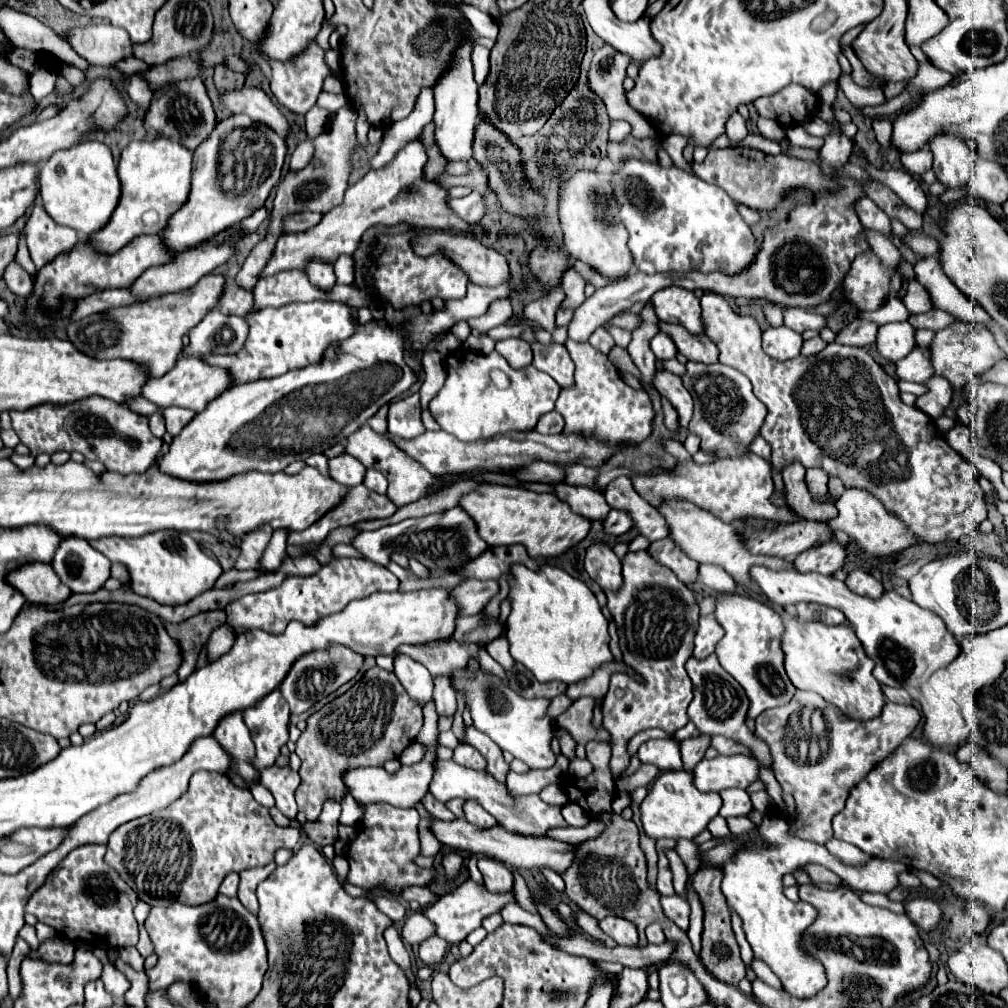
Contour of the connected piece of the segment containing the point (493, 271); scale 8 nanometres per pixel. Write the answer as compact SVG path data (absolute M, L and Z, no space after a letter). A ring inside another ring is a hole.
M415 230L413 238L411 238L411 248L427 258L433 256L437 252L445 254L453 264L457 264L463 274L469 278L469 282L473 284L481 284L481 286L499 286L505 280L509 280L509 270L507 270L507 260L505 256L501 256L499 252L483 246L479 240L463 236L463 234L455 234L449 230L435 230L435 232L423 232L423 230Z

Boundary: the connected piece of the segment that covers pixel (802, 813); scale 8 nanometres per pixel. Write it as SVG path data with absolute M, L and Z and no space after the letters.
M797 690L791 702L779 708L771 708L757 716L755 720L755 736L759 736L765 744L769 744L769 752L773 758L773 772L777 782L783 790L783 810L775 810L789 826L795 828L795 836L801 840L809 840L815 844L825 844L833 838L831 818L843 810L843 804L851 792L865 776L871 772L883 756L895 750L907 736L913 734L915 726L919 724L921 714L915 706L903 706L885 700L883 712L873 720L851 720L839 712L833 704L827 704L815 692L801 692Z

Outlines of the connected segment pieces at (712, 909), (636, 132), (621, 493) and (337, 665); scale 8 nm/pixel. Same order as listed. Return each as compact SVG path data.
M719 868L699 870L693 878L693 888L701 896L703 910L705 910L705 930L703 930L699 960L713 978L717 978L725 984L737 986L739 980L745 978L745 964L739 956L739 944L737 944L733 928L731 928L731 914L729 914L729 906L725 902L725 896L721 892L721 880L723 880L723 872Z
M601 46L593 60L591 60L591 68L587 72L587 86L589 90L593 90L605 104L607 114L611 120L627 120L631 124L631 134L635 138L659 138L659 134L655 132L655 128L651 128L651 124L647 124L647 120L643 120L643 116L639 116L625 98L625 90L623 90L623 80L625 80L625 70L629 66L629 58L625 54L619 54L615 48L611 46Z
M615 478L605 488L605 500L611 508L625 510L633 518L635 530L639 530L649 542L661 540L669 534L663 516L659 516L659 512L635 492L629 478Z
M331 644L331 648L323 648L319 652L307 652L307 656L299 656L295 660L295 666L287 672L283 678L283 684L279 686L283 698L287 700L291 714L303 714L313 704L335 692L339 686L349 682L363 666L363 656L357 656L357 652L351 652L351 648L343 648L343 644Z

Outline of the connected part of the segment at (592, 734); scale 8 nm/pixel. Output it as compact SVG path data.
M579 698L555 722L557 726L569 730L573 740L579 744L587 744L591 740L605 740L611 744L609 732L603 726L593 726L593 706L595 698Z

